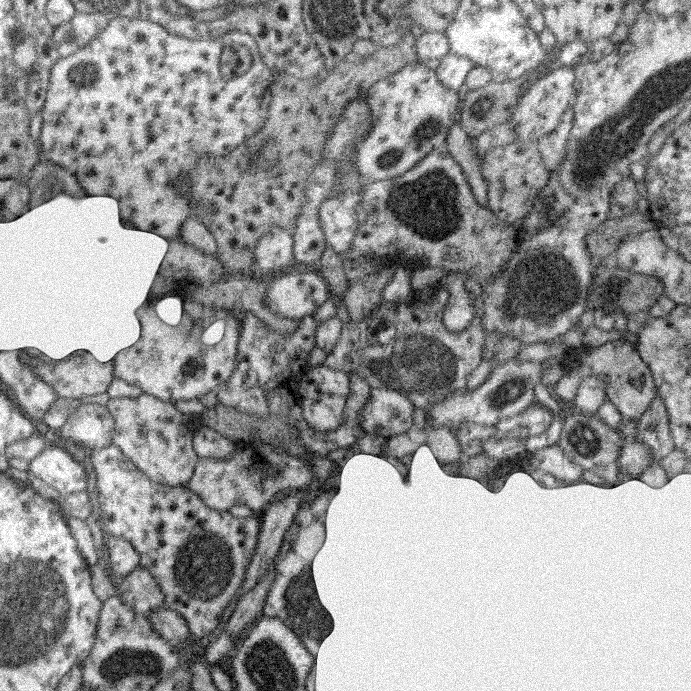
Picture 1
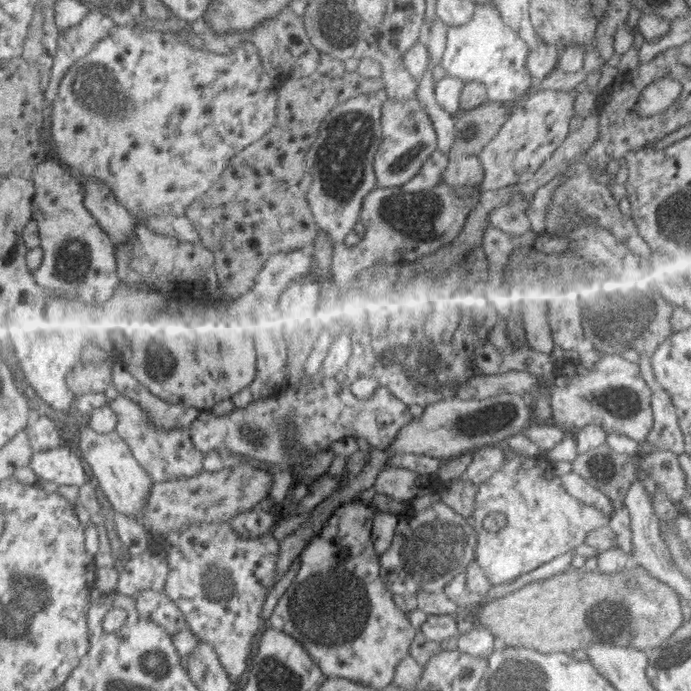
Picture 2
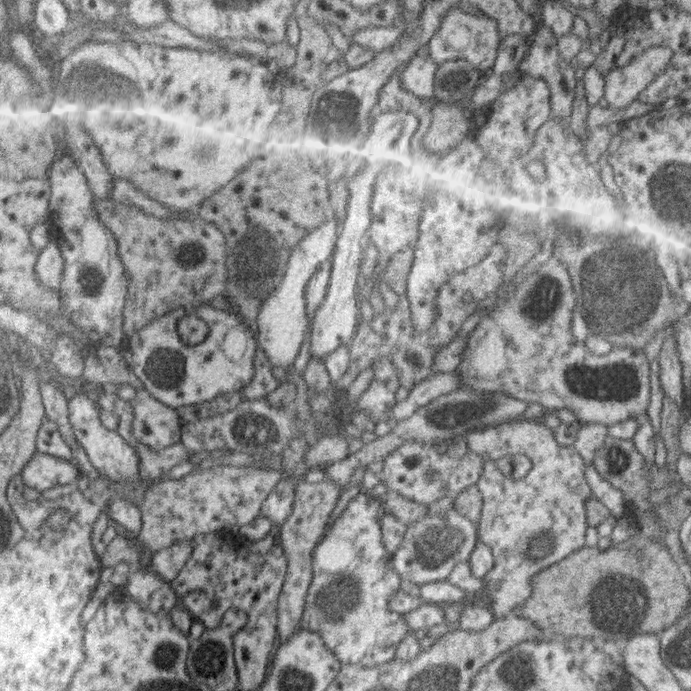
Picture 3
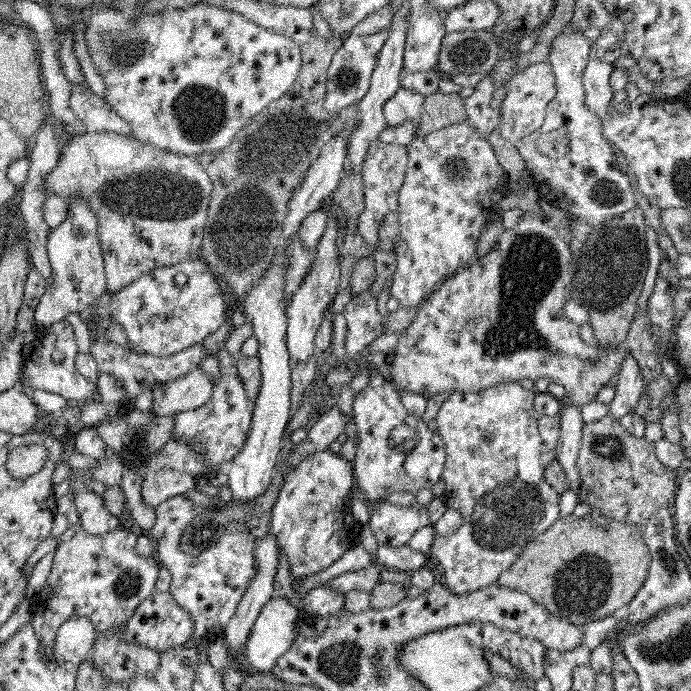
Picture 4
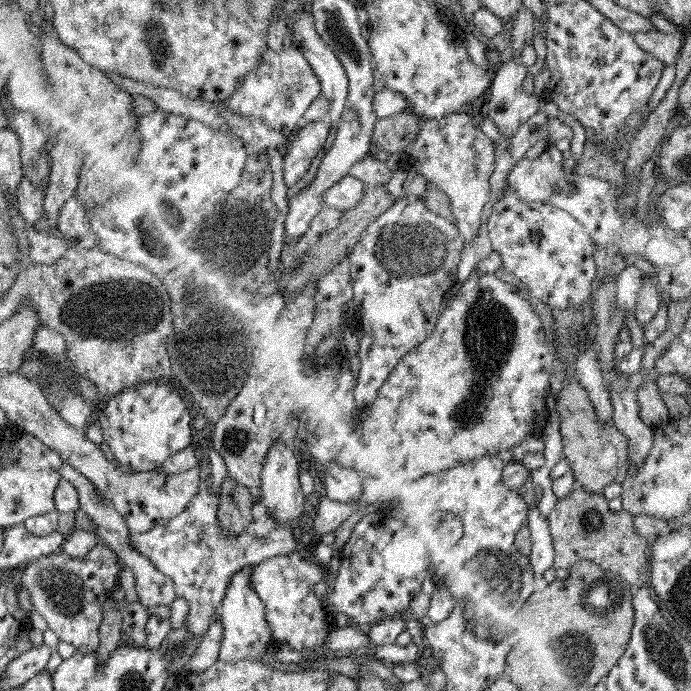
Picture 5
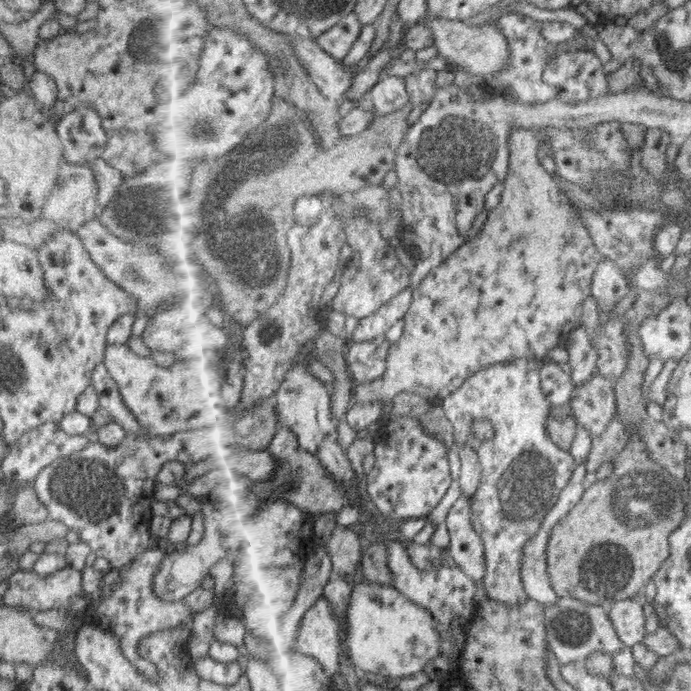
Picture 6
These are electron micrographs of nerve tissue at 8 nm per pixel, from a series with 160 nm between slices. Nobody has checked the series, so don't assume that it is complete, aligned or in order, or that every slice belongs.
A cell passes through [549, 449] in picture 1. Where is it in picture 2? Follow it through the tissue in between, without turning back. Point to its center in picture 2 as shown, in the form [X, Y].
[577, 486]

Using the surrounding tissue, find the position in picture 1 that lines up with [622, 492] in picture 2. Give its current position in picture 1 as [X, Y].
[617, 472]

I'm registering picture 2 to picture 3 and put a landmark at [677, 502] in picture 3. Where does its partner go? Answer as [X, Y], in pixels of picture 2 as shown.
[672, 523]

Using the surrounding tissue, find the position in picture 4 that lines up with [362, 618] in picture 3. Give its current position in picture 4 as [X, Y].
[325, 579]

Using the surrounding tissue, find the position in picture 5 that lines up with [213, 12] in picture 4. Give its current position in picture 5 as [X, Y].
[154, 112]

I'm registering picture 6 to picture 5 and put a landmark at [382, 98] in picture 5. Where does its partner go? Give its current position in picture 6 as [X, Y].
[425, 1]

